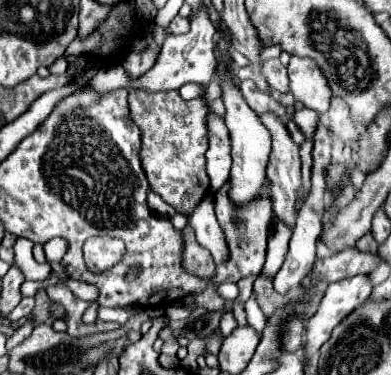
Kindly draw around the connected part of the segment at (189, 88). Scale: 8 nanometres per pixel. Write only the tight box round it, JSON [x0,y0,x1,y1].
[179,83,203,99]

